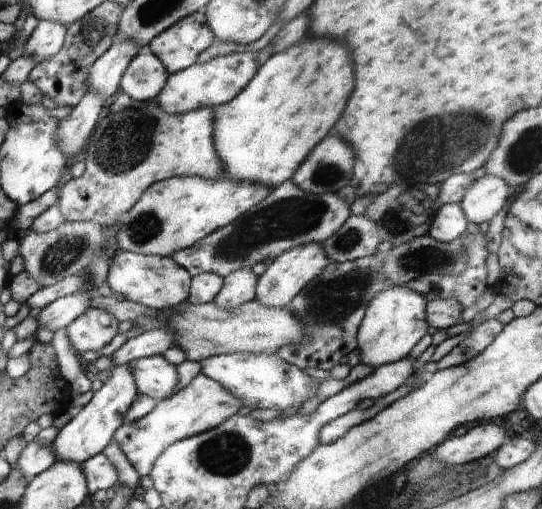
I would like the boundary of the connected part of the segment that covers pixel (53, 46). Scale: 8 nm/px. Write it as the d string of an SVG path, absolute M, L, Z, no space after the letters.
M40 20L24 44L22 56L32 57L36 63L49 60L63 46L66 26L53 21Z

